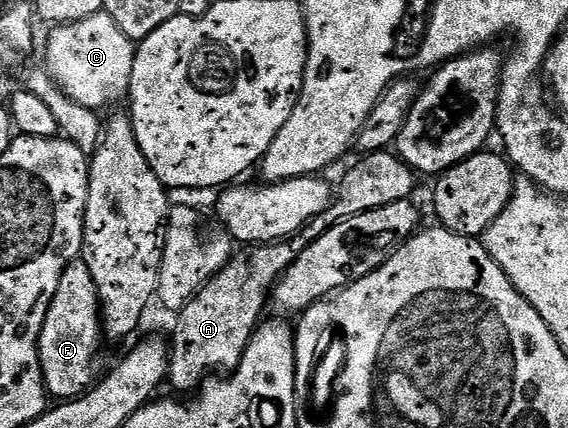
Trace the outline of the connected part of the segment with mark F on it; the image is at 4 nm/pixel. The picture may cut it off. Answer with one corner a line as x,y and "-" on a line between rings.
79,257
64,269
56,297
52,297
52,305
40,329
40,369
46,382
46,394
51,400
77,399
94,386
94,358
98,355
101,343
104,343
104,332
98,306
98,290
92,281
92,273
88,273
88,265

